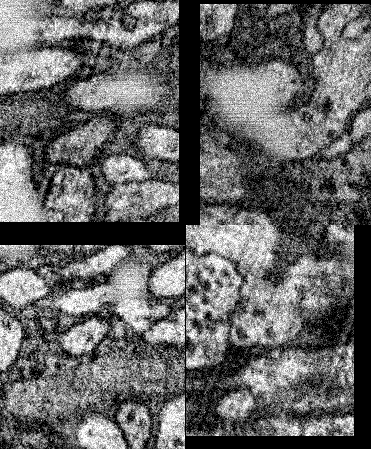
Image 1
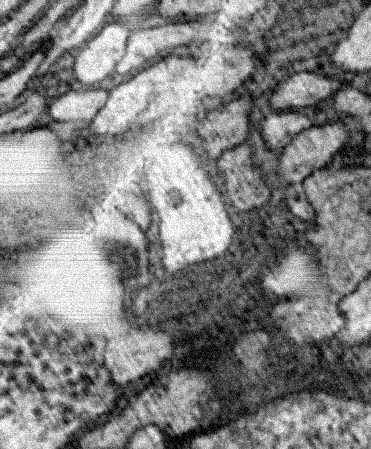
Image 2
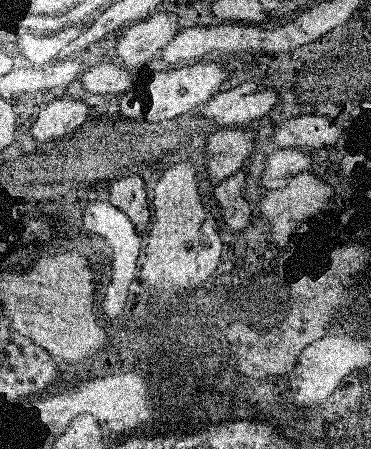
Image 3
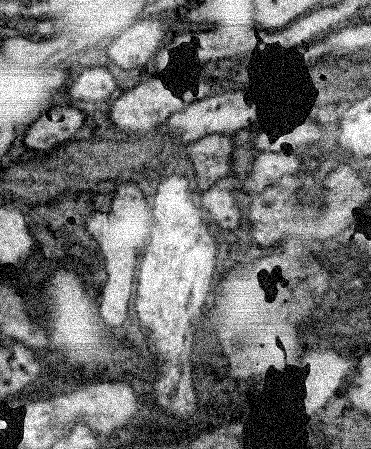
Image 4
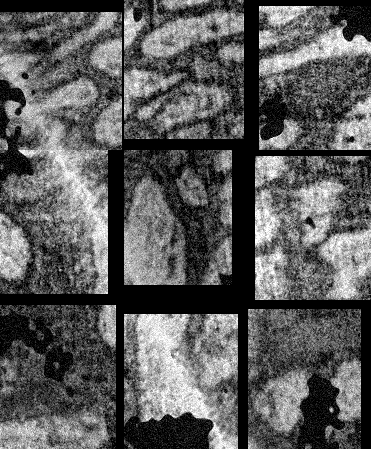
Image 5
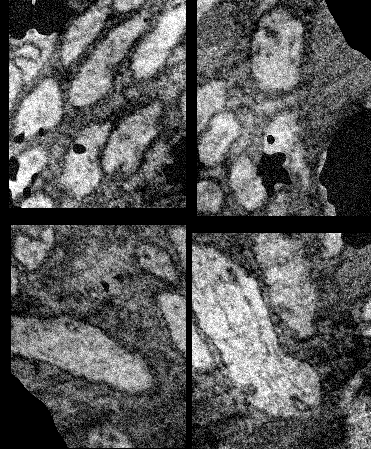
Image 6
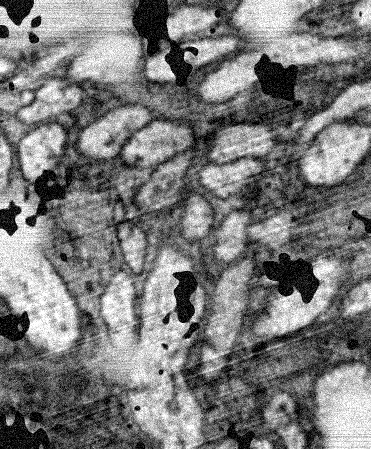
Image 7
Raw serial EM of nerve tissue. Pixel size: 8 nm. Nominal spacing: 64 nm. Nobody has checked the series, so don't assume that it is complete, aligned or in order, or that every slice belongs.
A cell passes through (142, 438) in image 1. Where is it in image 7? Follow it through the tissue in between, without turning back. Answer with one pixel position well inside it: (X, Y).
(133, 239)

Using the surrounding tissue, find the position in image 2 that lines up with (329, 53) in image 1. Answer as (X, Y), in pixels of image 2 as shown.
(329, 219)

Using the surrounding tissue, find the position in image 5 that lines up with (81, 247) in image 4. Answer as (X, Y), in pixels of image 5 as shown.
(72, 249)

